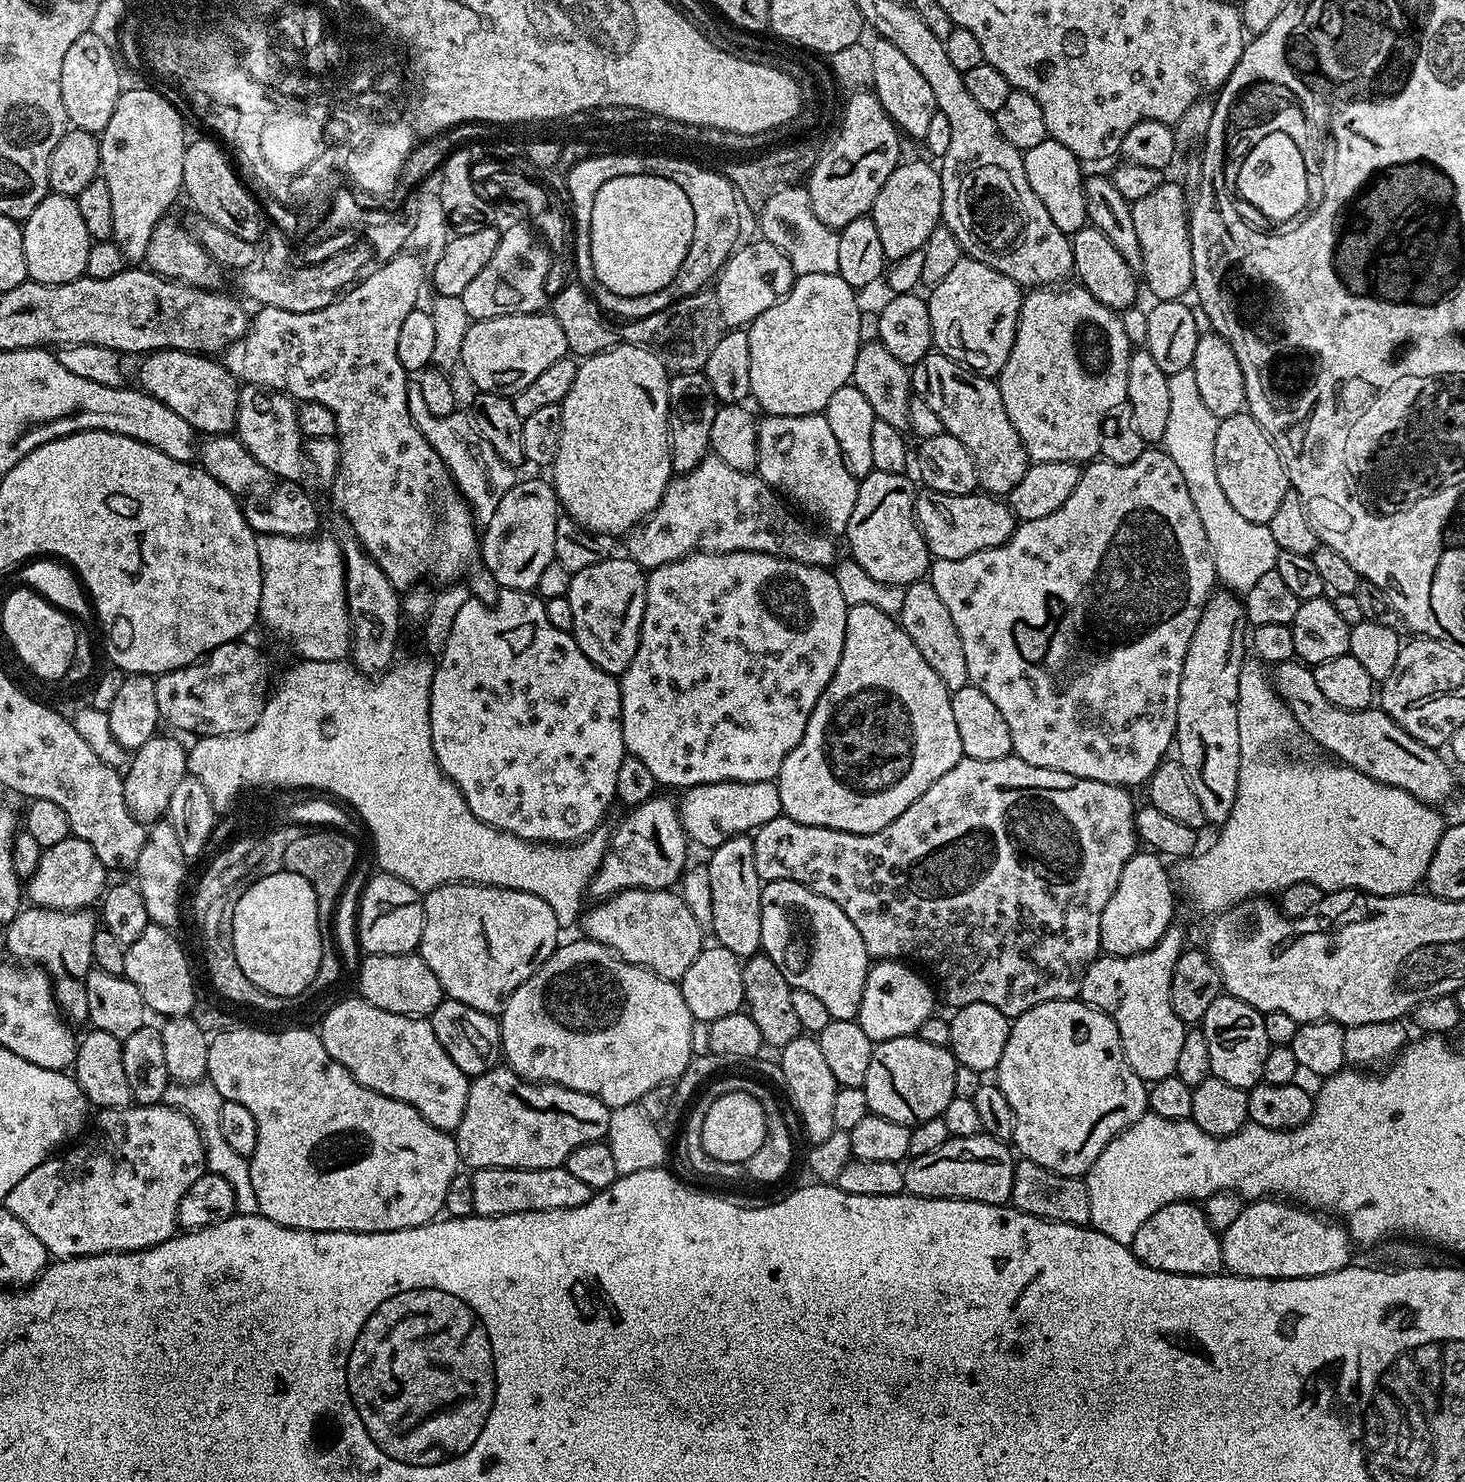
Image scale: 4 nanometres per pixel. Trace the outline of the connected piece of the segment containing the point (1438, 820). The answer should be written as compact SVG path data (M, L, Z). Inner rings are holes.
M1248 662L1245 663L1244 669L1242 670L1242 674L1240 675L1240 681L1238 682L1238 742L1240 743L1240 769L1238 770L1238 794L1236 795L1236 801L1234 802L1234 810L1230 810L1230 818L1225 822L1222 826L1222 831L1220 837L1216 840L1216 848L1212 848L1208 852L1208 856L1202 856L1198 858L1200 855L1193 854L1187 858L1180 858L1175 861L1176 865L1171 865L1170 872L1174 877L1175 883L1178 885L1179 891L1180 888L1182 891L1186 892L1190 899L1192 899L1192 904L1197 908L1200 912L1212 912L1211 914L1219 914L1221 912L1225 912L1228 908L1233 908L1236 904L1241 904L1244 900L1249 899L1253 894L1268 894L1268 891L1271 888L1276 888L1275 891L1277 893L1282 893L1286 890L1286 886L1294 886L1295 884L1313 884L1314 886L1318 886L1326 893L1331 890L1339 890L1342 888L1354 888L1356 892L1369 892L1370 894L1374 894L1375 896L1397 896L1398 894L1402 894L1403 892L1413 891L1417 887L1416 884L1425 879L1428 875L1428 867L1430 866L1430 858L1434 858L1434 850L1438 846L1438 842L1442 838L1442 834L1444 833L1446 827L1446 821L1440 817L1441 809L1439 807L1424 804L1418 798L1414 798L1410 793L1406 790L1402 790L1401 788L1395 788L1394 786L1390 786L1389 784L1383 784L1382 782L1378 782L1374 778L1370 778L1369 776L1363 776L1358 770L1354 770L1353 768L1347 766L1339 766L1337 763L1328 762L1332 764L1315 764L1312 760L1288 760L1288 756L1286 753L1280 749L1280 744L1284 744L1288 740L1288 732L1295 733L1297 731L1296 727L1296 719L1294 718L1294 714L1291 710L1286 706L1286 702L1279 696L1276 692L1276 689L1272 686L1272 681L1266 675L1265 669L1261 667L1259 663L1256 662Z

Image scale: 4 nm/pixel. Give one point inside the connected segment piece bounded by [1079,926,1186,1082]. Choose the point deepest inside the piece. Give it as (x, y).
(1134, 991)

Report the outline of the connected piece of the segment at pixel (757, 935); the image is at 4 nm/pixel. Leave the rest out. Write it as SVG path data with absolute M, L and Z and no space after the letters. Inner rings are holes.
M732 836L722 846L711 849L710 858L706 863L710 870L710 894L714 894L714 922L711 935L716 936L715 943L719 947L730 950L730 954L747 958L757 955L761 951L760 939L762 938L762 914L760 913L760 890L762 881L758 870L754 870L754 846L752 836Z

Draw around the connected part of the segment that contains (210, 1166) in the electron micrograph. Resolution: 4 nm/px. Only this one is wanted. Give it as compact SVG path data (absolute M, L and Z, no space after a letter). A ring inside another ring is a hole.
M207 1078L199 1084L177 1084L170 1082L164 1091L163 1103L169 1104L171 1108L177 1108L187 1114L198 1126L200 1137L204 1143L204 1163L207 1171L214 1174L222 1174L226 1182L230 1182L234 1190L234 1206L241 1216L254 1216L260 1211L258 1198L254 1194L254 1186L250 1183L249 1157L237 1154L236 1151L224 1139L220 1128L222 1111L222 1094L210 1083Z

